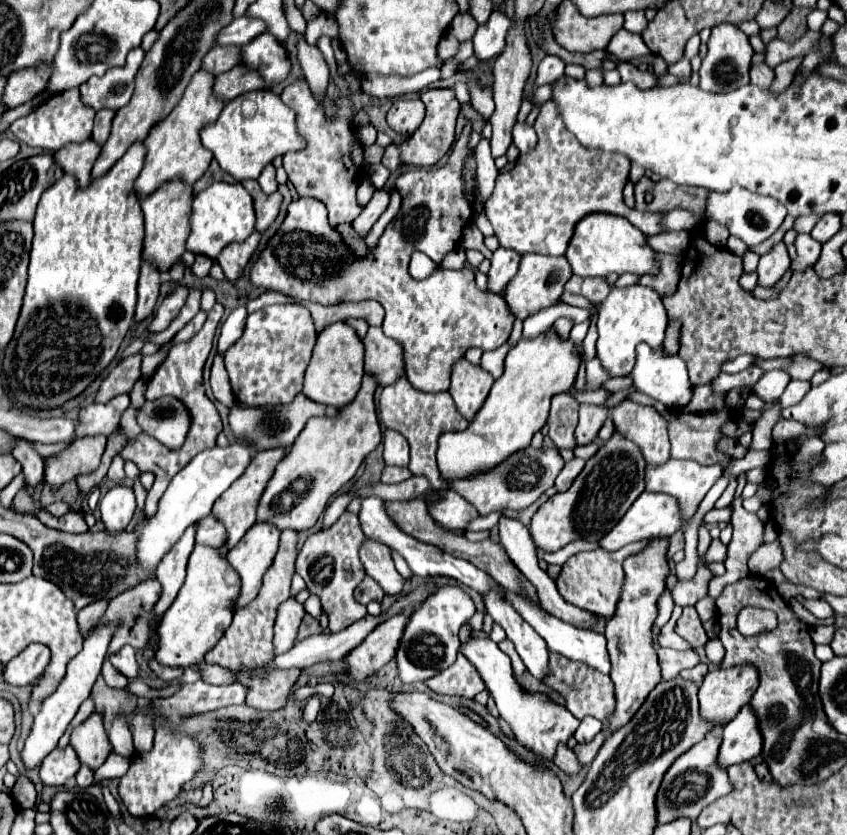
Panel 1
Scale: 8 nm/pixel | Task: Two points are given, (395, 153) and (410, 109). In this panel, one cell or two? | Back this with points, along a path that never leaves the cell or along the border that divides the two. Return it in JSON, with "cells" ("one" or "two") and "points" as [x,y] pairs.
{"cells":"two","points":[[409,137],[415,133],[415,130],[423,123],[426,116],[426,106],[420,98]]}

